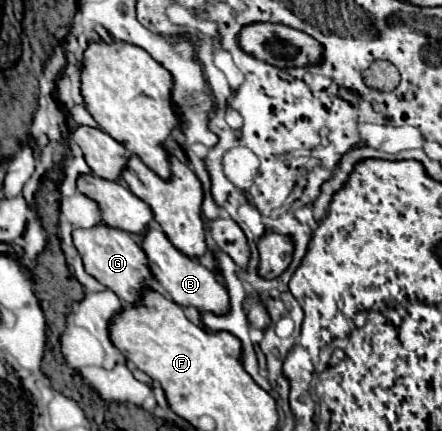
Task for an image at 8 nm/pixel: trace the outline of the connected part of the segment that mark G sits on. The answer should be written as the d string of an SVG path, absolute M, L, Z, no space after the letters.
M95 225L91 229L75 229L73 243L83 257L85 271L99 283L109 287L125 305L137 305L143 289L151 287L153 273L149 271L149 259L141 245L129 233L107 225Z

